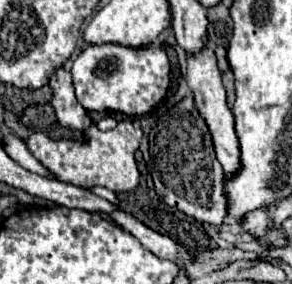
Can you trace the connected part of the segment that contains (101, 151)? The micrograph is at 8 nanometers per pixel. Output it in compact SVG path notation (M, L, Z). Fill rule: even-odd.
M129 118L121 120L117 128L101 132L97 124L93 122L85 132L83 132L83 142L61 138L53 140L47 134L33 132L29 138L25 138L25 144L29 152L59 180L67 182L79 188L93 188L93 186L103 186L113 192L131 192L139 184L139 170L135 164L135 150L139 148L143 132L139 126L135 126Z

